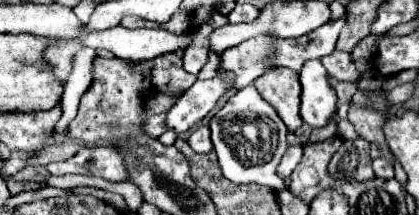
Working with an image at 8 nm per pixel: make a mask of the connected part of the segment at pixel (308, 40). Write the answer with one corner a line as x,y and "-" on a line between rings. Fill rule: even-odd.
345,17
339,19
339,21
329,21
323,27
311,31
311,35
303,35
299,39
282,39
271,37
271,35
251,37
251,39
243,41
241,45
235,45
235,47
231,47
223,53
223,67
235,75
235,87
237,89
247,87
247,85
253,84
255,79
261,77
265,73
267,59
273,59
277,65
293,69
293,71
299,73
307,59
321,59
321,57
333,53
337,37
339,37
339,29
343,25
345,25

